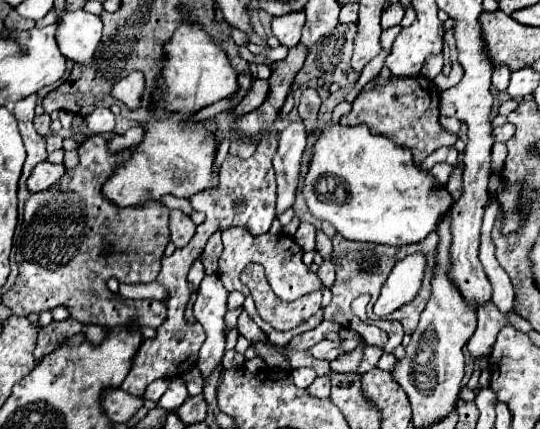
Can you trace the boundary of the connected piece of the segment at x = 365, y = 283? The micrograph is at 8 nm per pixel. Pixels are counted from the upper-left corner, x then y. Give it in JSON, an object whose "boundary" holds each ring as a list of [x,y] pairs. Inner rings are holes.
{"boundary":[[[335,235],[333,237],[333,263],[337,267],[337,277],[335,277],[335,283],[329,287],[331,293],[333,293],[333,299],[331,303],[323,309],[323,317],[327,321],[333,321],[333,323],[339,323],[341,327],[347,327],[347,329],[353,329],[357,331],[369,345],[375,345],[375,347],[383,347],[387,343],[387,333],[385,331],[369,331],[369,325],[367,323],[359,323],[359,317],[355,317],[351,313],[351,301],[363,293],[379,293],[377,289],[381,289],[381,285],[385,283],[387,279],[387,273],[393,269],[393,265],[415,253],[415,251],[421,251],[425,243],[419,241],[419,243],[413,243],[413,245],[405,245],[405,247],[389,247],[389,245],[375,245],[375,243],[357,243],[357,241],[349,241],[349,239],[343,239],[341,235]]]}

